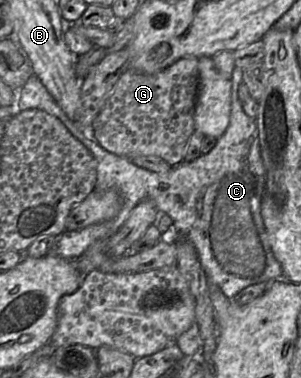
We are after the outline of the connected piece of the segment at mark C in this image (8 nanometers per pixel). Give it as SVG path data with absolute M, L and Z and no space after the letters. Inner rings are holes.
M234 66L231 82L229 125L216 145L193 161L183 161L167 172L158 173L104 149L92 136L92 127L83 129L70 120L40 79L36 75L30 76L16 96L18 111L40 109L58 118L95 158L95 189L115 189L121 196L121 208L116 217L82 229L64 231L55 248L48 254L56 254L64 259L79 258L94 242L108 240L140 201L150 199L159 211L171 217L178 236L194 246L208 282L217 285L226 297L233 298L252 284L284 279L281 264L271 250L261 217L266 170L260 152L256 120L244 112L238 98L238 86L243 82L241 67Z

